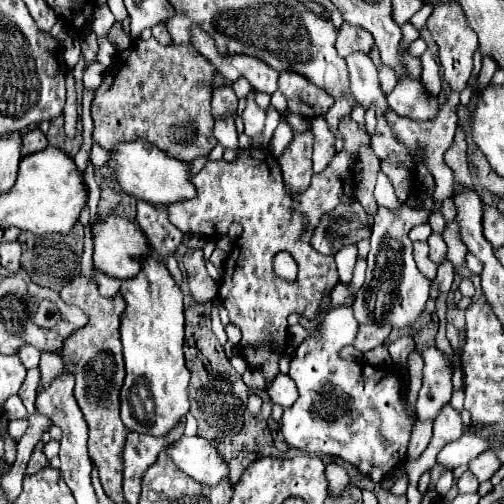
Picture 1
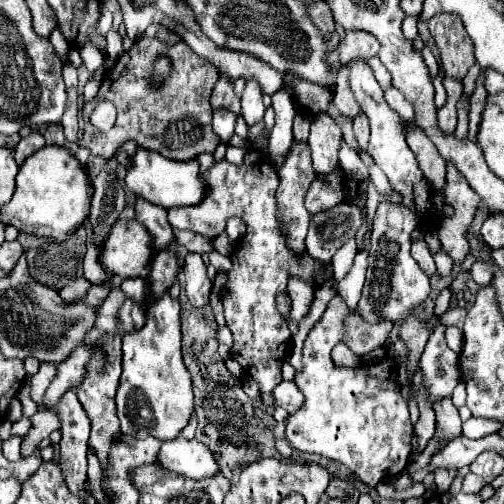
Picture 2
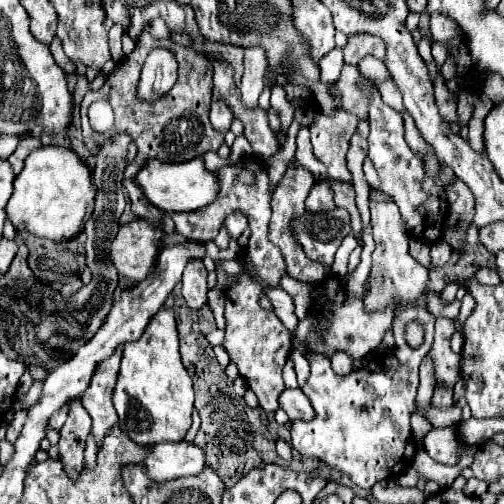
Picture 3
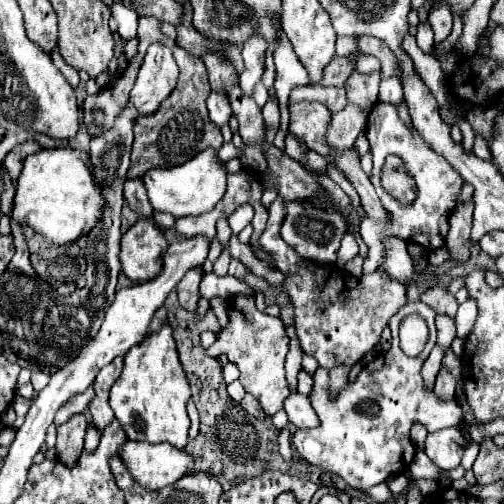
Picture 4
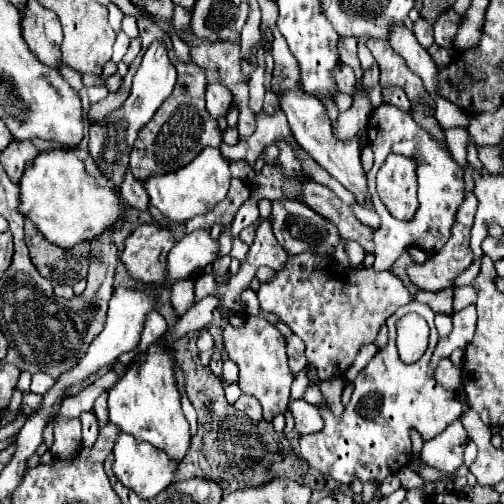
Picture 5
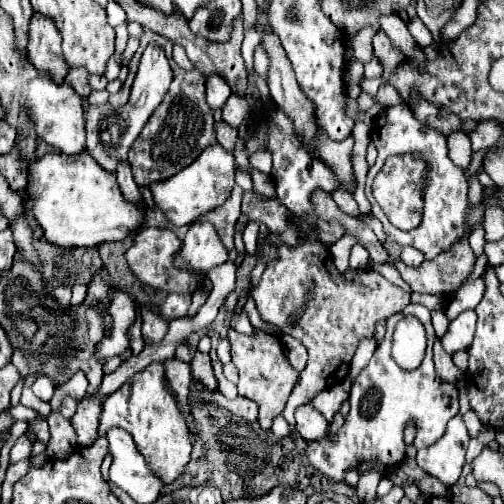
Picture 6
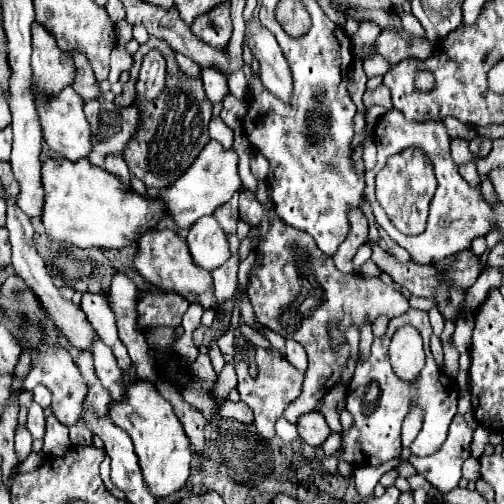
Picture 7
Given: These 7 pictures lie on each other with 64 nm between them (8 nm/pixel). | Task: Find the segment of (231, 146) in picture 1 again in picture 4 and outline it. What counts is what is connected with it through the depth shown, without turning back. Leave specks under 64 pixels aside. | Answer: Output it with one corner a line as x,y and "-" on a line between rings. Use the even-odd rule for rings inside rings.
212,92
208,98
208,112
210,112
210,120
222,128
224,124
228,124
230,116
232,116
232,108
228,108
228,98
224,94

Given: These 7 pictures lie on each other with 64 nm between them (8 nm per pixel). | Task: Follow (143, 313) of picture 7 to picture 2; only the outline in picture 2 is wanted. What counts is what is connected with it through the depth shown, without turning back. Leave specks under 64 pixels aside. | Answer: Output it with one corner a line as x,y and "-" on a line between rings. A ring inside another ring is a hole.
188,252
184,258
184,274
186,274
186,294
194,306
208,304
212,292
212,280
206,276
206,266
200,254

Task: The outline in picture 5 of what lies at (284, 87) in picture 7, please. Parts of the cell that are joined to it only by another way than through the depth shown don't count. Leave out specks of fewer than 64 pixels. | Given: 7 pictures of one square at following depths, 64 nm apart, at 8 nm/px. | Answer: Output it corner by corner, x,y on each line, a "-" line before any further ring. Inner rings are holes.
288,90
282,98
280,98
280,106
288,118
288,124
294,132
294,138
298,140
298,144
308,150
312,154
312,158
316,162
320,162
338,182
342,182
344,188
348,188
360,202
360,206
368,208
374,212
374,202
372,196
368,192
368,184
366,184
366,172
360,166
360,144
356,138
348,140
348,142
340,142
332,136
332,126
330,126
330,116
326,106
318,100
308,96
302,90

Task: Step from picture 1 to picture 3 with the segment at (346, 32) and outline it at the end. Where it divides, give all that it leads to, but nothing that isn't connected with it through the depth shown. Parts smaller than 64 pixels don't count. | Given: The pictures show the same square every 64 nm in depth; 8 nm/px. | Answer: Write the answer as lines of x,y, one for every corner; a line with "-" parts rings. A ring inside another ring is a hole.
352,34
344,48
344,62
358,64
368,54
382,60
384,58
384,42
376,36
368,36
368,34

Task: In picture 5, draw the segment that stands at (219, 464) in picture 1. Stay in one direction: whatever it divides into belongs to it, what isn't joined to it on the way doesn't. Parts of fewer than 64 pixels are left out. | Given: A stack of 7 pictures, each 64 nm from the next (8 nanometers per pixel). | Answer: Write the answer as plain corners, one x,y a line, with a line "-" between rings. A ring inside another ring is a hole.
122,432
122,436
118,436
116,446
114,446
114,470
116,470
116,476
128,488
138,492
142,498
150,500
150,496
156,496
160,490
164,490
174,480
178,472
178,464
160,448
154,448
148,442
136,442
132,436

